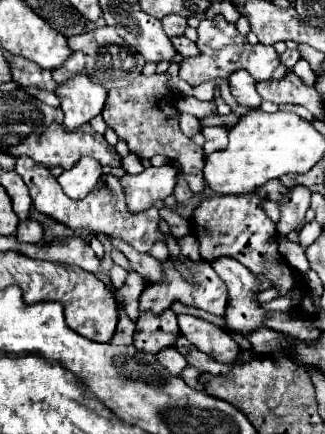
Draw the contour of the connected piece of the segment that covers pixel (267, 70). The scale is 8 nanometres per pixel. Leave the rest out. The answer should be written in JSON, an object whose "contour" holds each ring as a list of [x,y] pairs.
{"contour":[[[222,16],[206,18],[198,26],[198,46],[202,50],[200,56],[196,58],[186,58],[180,62],[180,78],[186,80],[190,86],[200,86],[202,82],[208,80],[218,80],[224,78],[228,80],[232,72],[246,68],[254,80],[270,80],[272,72],[280,64],[280,56],[276,54],[274,46],[264,46],[264,44],[248,44],[246,36],[242,36],[234,24],[226,22]]]}

